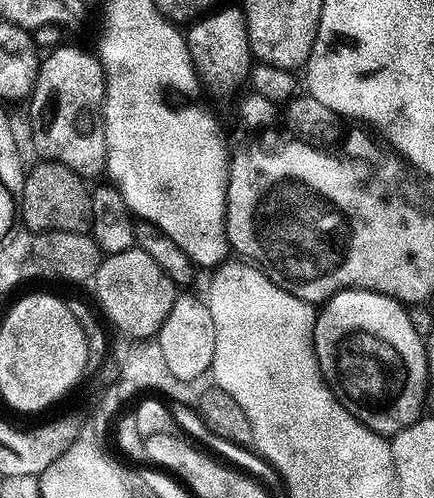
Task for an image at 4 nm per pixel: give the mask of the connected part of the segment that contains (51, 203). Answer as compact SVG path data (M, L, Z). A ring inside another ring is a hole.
M40 161L37 164L24 177L24 188L18 204L18 215L22 223L24 219L32 233L65 231L89 234L92 229L92 191L89 184L61 163Z

